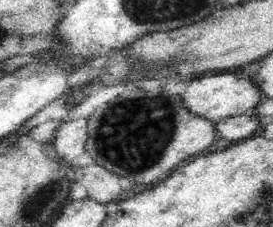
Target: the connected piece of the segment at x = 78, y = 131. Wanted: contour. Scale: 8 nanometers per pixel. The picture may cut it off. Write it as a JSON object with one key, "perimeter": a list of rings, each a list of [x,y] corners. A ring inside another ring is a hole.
{"perimeter":[[[75,119],[61,122],[54,136],[54,152],[58,160],[65,160],[68,168],[76,168],[76,158],[84,154],[84,144],[88,136],[89,119]]]}

